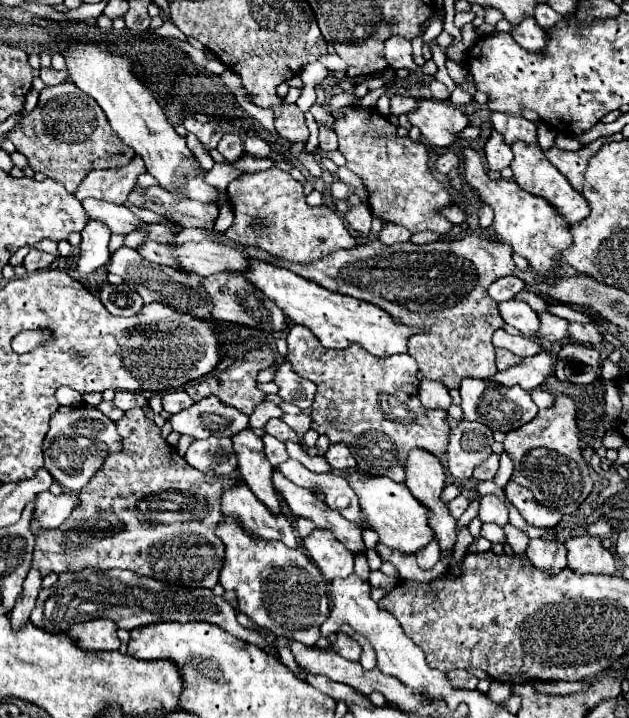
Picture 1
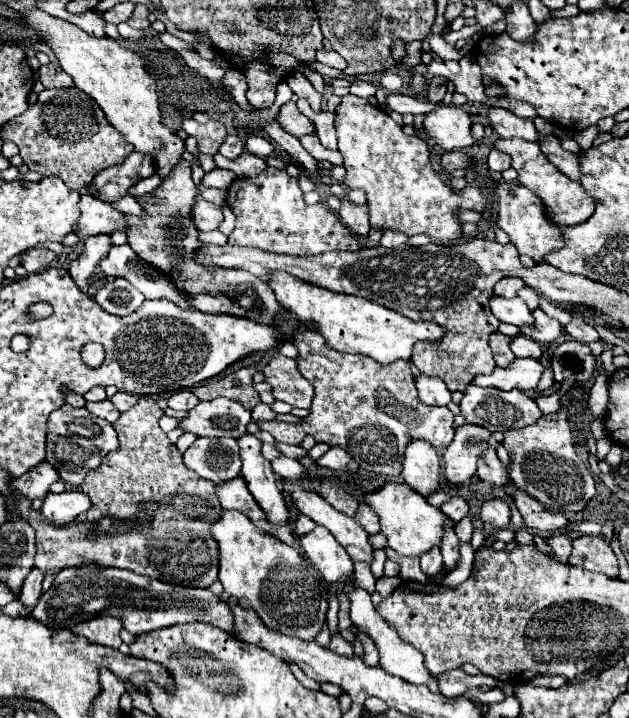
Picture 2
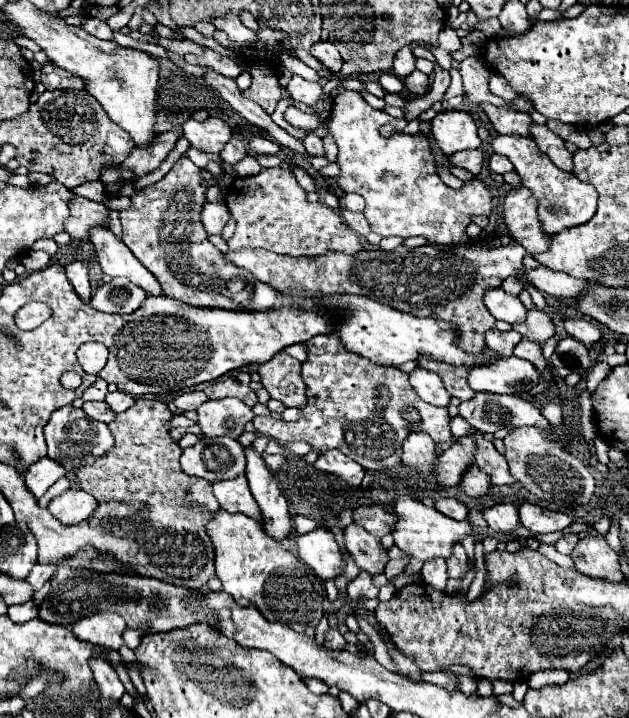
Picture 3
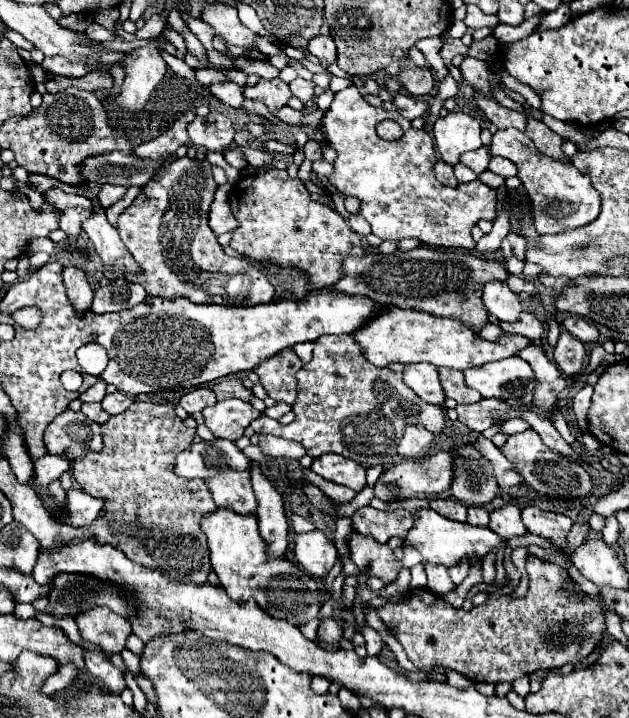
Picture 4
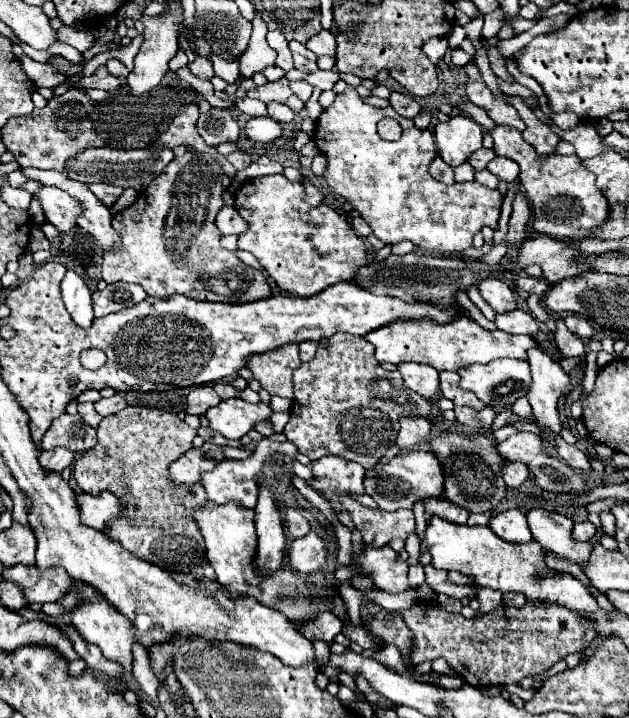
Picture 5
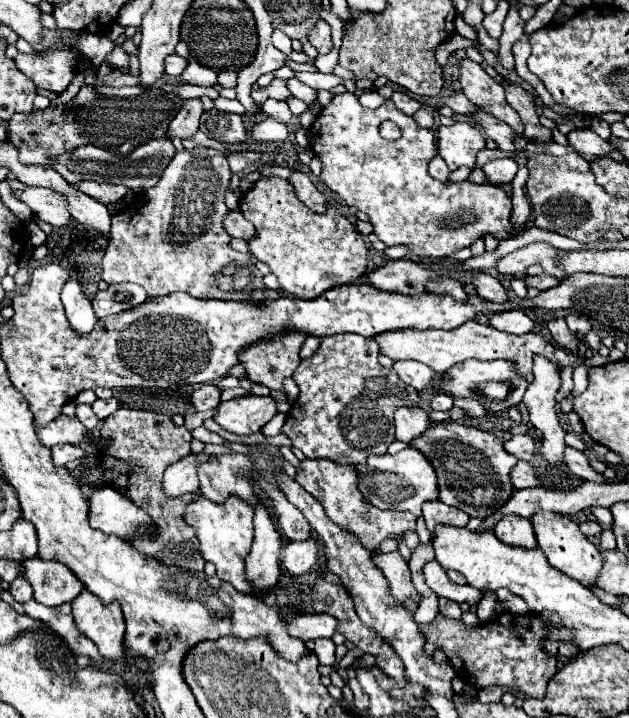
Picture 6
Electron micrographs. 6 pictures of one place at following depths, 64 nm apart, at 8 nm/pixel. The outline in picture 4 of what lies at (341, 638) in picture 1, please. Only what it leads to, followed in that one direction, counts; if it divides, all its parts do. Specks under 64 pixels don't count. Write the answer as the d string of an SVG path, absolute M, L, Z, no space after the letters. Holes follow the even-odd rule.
M322 618L316 634L318 634L316 636L318 642L326 642L326 644L336 646L338 640L342 638L342 624L336 618Z

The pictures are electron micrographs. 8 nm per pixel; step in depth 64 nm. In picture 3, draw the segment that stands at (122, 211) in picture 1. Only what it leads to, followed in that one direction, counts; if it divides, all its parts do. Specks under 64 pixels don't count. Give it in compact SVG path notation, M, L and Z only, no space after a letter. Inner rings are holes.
M76 196L68 202L70 216L64 220L64 230L72 238L88 238L88 230L94 224L108 224L108 208L100 202Z

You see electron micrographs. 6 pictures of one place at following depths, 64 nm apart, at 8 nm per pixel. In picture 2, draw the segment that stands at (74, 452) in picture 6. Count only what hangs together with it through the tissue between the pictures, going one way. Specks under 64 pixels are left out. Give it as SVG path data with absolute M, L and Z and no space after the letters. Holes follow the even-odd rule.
M44 460L42 464L34 466L24 476L14 478L14 482L12 482L14 498L28 498L28 500L44 498L48 494L50 484L54 484L56 480L60 480L58 470Z

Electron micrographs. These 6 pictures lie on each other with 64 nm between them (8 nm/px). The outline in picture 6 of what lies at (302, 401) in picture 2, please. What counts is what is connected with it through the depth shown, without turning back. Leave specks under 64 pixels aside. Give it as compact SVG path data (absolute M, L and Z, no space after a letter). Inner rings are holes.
M284 330L284 334L270 340L258 340L238 352L238 360L246 370L246 376L264 384L270 390L282 390L284 378L292 376L300 364L300 346L306 334L300 330Z

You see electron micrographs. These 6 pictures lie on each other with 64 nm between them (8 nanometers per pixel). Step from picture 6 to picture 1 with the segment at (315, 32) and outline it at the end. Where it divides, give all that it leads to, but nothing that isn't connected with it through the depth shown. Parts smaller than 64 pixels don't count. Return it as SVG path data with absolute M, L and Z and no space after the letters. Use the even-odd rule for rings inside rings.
M324 54L320 56L320 62L330 71L345 71L347 68L344 60L338 54Z

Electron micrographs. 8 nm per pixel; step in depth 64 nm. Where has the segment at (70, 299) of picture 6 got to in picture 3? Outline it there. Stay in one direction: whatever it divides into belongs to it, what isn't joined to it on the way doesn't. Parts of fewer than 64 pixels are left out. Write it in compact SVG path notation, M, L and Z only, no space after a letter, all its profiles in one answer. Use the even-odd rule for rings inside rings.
M78 262L78 264L70 264L66 266L66 276L68 282L72 284L74 292L80 296L80 300L90 302L90 282L88 282L88 270L90 270L90 262Z

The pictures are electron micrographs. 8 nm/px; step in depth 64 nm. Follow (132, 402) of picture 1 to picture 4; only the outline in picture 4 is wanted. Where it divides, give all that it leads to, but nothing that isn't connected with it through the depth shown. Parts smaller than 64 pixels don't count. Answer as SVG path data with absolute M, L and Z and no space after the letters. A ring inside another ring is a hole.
M114 392L114 394L108 394L104 400L102 400L102 410L106 412L106 414L120 414L120 412L124 412L128 406L132 404L132 400L126 396L126 394L122 394L122 392Z

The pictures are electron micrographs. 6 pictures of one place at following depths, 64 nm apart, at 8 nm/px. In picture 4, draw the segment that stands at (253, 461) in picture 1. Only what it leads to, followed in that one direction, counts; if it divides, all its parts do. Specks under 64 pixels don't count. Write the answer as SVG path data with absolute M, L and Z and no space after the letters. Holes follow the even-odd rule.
M252 466L252 486L256 490L258 500L258 530L268 546L268 554L272 558L282 558L288 548L288 520L284 514L282 496L276 488L266 480L260 466Z

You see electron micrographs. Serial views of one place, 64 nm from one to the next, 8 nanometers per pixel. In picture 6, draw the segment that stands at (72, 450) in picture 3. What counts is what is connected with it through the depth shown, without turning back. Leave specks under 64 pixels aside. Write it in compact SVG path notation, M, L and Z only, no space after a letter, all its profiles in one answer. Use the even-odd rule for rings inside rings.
M60 414L52 422L48 422L48 426L38 428L38 438L48 448L56 444L84 444L88 438L88 430L74 416Z

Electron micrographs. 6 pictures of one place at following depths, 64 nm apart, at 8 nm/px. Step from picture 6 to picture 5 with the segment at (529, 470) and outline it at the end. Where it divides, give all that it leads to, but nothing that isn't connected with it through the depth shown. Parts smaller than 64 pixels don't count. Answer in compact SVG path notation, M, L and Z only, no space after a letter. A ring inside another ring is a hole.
M508 462L504 466L504 482L508 488L520 488L528 480L528 468L522 462Z

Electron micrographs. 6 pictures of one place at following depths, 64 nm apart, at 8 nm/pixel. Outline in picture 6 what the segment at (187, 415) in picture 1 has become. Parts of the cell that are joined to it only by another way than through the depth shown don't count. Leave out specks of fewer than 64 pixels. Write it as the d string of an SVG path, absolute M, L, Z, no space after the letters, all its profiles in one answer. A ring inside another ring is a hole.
M240 396L240 398L232 398L228 402L220 402L218 406L218 416L214 418L224 430L234 432L234 434L254 434L260 432L262 426L266 426L272 416L276 414L276 402L270 396Z

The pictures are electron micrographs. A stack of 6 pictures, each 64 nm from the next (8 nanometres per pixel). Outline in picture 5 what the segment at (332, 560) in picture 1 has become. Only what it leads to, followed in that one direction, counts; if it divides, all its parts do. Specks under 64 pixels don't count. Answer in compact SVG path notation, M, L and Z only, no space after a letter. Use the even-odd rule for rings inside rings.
M310 532L304 538L298 538L298 540L290 542L288 564L296 572L304 572L304 574L316 572L326 564L326 558L328 558L326 544L314 532Z

